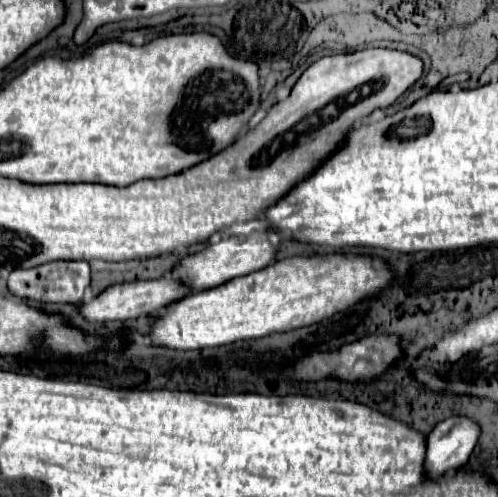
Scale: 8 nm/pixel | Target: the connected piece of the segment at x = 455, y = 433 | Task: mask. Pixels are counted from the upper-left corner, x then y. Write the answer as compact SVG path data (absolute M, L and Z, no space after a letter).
M461 416L447 418L439 422L431 434L427 436L427 452L425 452L425 478L435 480L437 476L461 468L479 438L479 426Z

